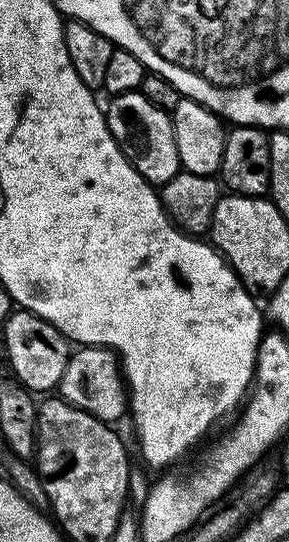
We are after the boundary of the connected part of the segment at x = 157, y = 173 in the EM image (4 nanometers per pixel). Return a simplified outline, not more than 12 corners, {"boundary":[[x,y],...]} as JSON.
{"boundary":[[140,90],[112,96],[109,132],[148,183],[182,170],[170,112]]}

